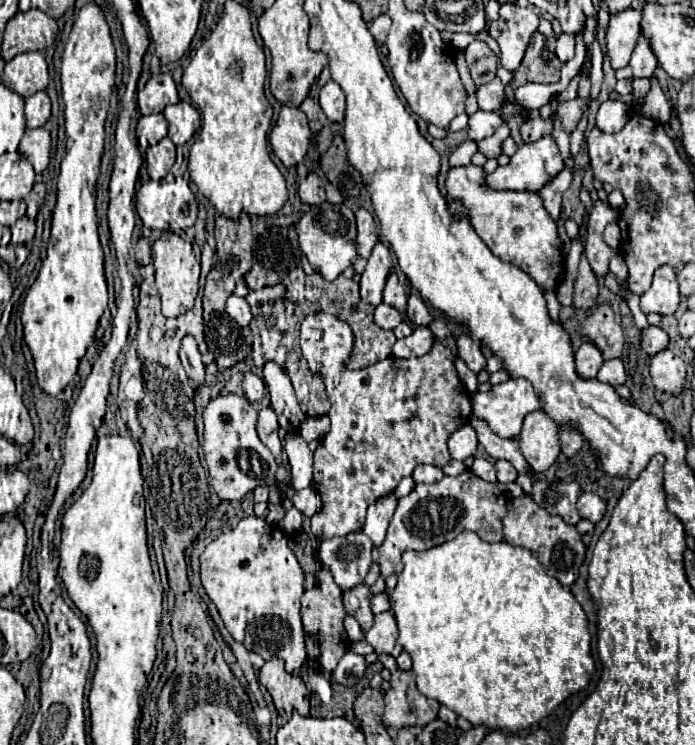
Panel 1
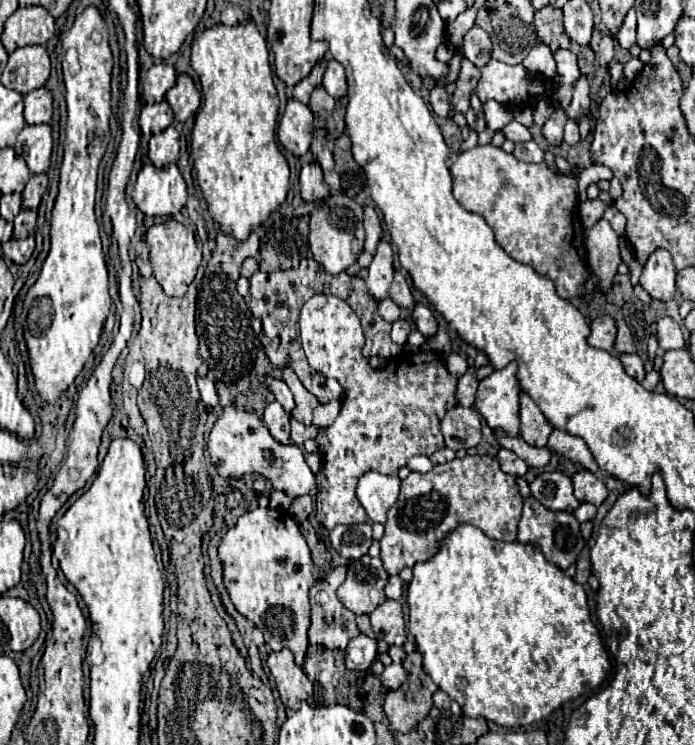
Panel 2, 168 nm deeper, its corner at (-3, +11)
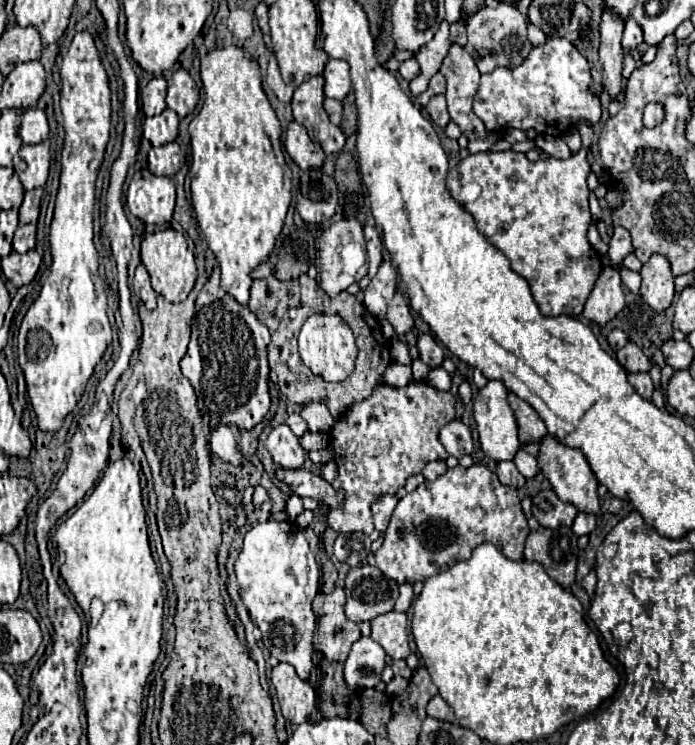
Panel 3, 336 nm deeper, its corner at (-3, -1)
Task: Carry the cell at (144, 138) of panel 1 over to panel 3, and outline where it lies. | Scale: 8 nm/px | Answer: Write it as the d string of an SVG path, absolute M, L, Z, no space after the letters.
M166 108L160 115L146 117L143 123L144 139L140 142L135 170L147 168L147 154L152 147L168 144L176 136L178 136L178 115L173 110Z

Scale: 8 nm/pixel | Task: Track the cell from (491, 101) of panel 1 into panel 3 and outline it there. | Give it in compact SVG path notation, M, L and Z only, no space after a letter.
M546 38L544 44L532 46L530 54L520 66L514 68L496 68L490 74L480 78L478 92L474 96L474 114L484 122L490 132L504 132L506 128L520 128L530 130L534 128L538 134L544 136L562 136L568 128L574 128L580 120L586 120L590 126L600 122L602 106L600 98L592 94L592 76L588 60L578 52L574 44L566 38Z

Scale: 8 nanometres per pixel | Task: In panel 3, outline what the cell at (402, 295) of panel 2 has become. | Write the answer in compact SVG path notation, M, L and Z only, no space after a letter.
M396 292L394 300L390 302L390 308L388 308L388 316L386 318L394 326L394 330L396 330L398 336L404 336L414 326L410 306L408 306L408 302L406 302L406 298L404 298L402 292Z

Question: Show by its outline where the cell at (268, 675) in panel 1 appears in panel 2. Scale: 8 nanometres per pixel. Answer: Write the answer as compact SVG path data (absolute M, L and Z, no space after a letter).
M282 648L280 652L272 652L266 660L272 676L276 678L276 688L280 692L280 698L288 710L298 710L300 702L312 696L312 682L302 672L300 666L296 666L294 656L288 648Z

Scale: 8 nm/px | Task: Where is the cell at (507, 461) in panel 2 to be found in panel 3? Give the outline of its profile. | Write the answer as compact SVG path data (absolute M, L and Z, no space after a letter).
M498 462L496 474L498 474L498 480L510 488L522 488L526 482L526 478L518 472L518 468L512 462Z

